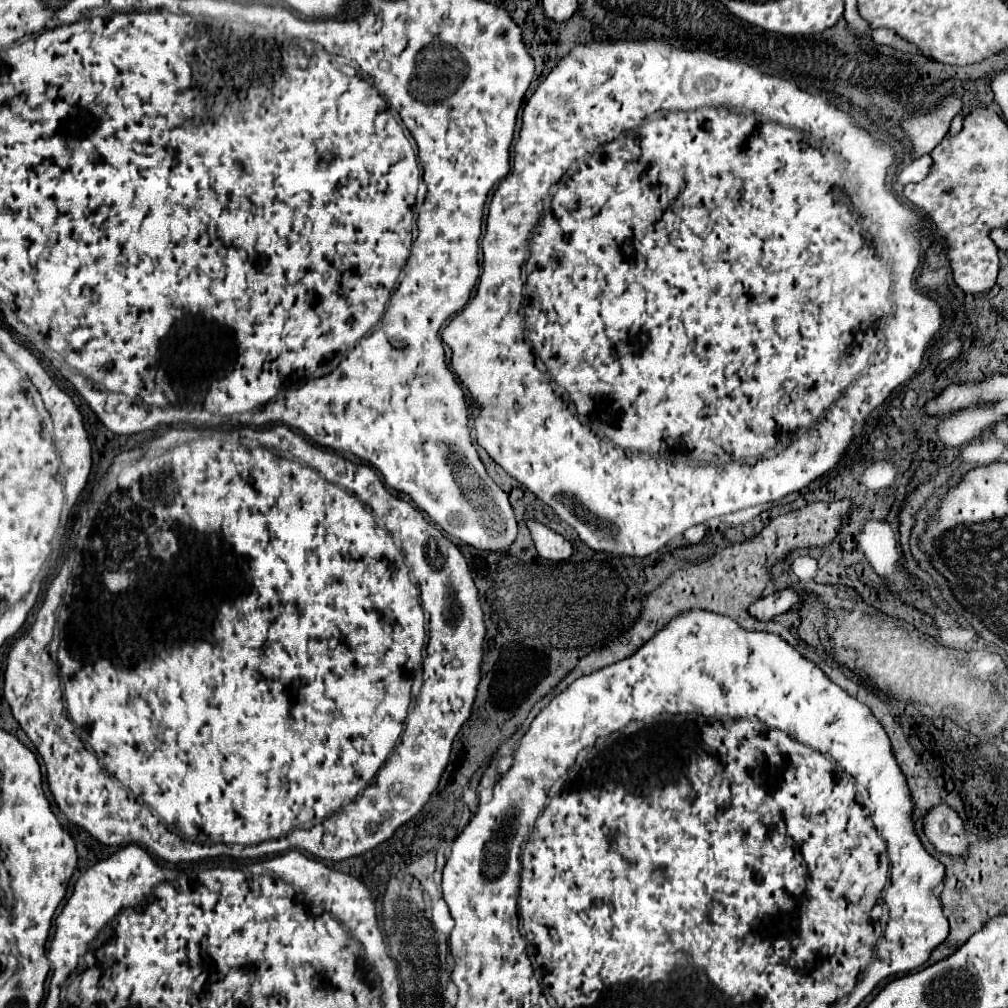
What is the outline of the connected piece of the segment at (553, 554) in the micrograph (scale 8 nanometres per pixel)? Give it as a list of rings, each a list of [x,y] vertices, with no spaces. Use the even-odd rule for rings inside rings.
[[[528,517],[526,519],[526,527],[530,531],[530,537],[534,541],[534,547],[536,547],[538,555],[542,555],[544,559],[550,559],[550,561],[566,561],[572,555],[570,541],[566,541],[562,535],[554,533],[544,523],[536,521],[534,517]]]

